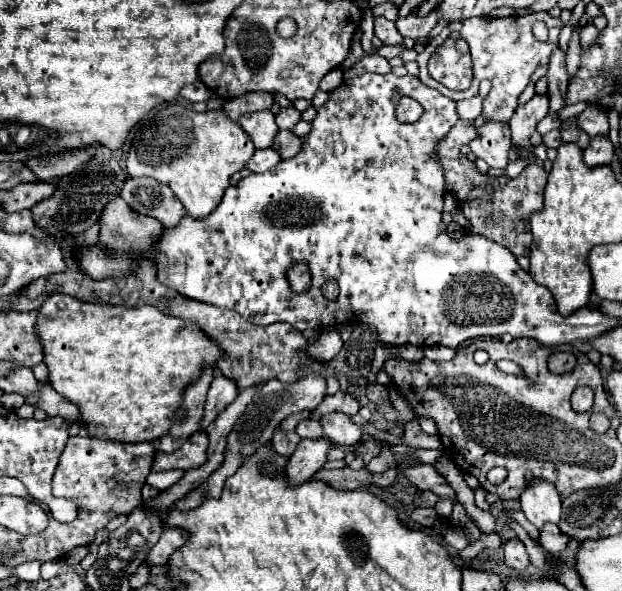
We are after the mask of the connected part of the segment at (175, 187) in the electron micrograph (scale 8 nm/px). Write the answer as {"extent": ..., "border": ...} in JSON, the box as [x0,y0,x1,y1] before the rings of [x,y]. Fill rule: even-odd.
{"extent":[126,103,252,219],"border":[[[168,103],[156,107],[132,129],[126,171],[130,177],[152,177],[168,185],[184,209],[192,217],[202,219],[216,209],[230,187],[230,175],[240,171],[252,153],[250,137],[224,109],[196,113],[194,109],[184,109],[184,105]]]}

